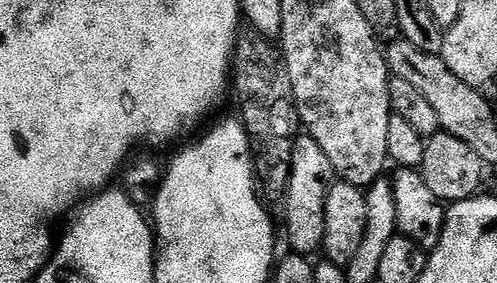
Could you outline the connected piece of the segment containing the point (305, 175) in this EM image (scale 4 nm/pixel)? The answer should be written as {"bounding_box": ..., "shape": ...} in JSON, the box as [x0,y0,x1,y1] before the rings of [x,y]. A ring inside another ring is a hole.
{"bounding_box":[285,136,333,256],"shape":[[[299,136],[291,143],[291,171],[285,195],[287,202],[287,242],[292,251],[304,256],[322,251],[325,240],[325,200],[333,185],[333,171],[329,156],[321,152],[317,140]]]}

